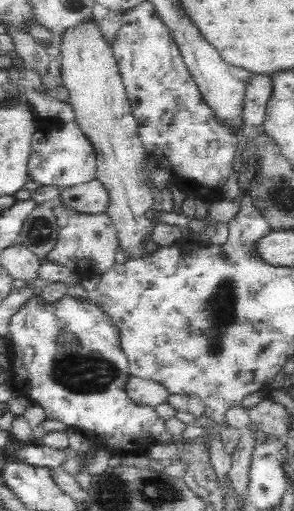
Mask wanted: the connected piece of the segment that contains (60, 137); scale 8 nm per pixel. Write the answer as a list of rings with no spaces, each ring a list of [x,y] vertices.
[[[75,120],[59,122],[57,126],[50,126],[46,130],[36,130],[32,134],[28,174],[40,185],[56,184],[62,189],[90,182],[97,178],[95,154],[93,144]]]

